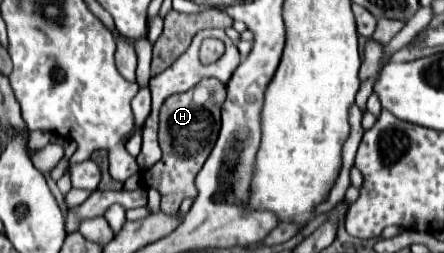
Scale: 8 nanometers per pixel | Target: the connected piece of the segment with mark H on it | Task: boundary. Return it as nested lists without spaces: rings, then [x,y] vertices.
[[[216,82],[212,88],[192,88],[184,94],[170,96],[160,108],[160,148],[162,158],[148,172],[142,172],[144,186],[156,188],[162,196],[160,208],[162,212],[174,214],[180,208],[180,202],[186,196],[196,196],[198,190],[194,186],[194,178],[204,166],[210,150],[220,132],[220,106],[226,98],[226,86]]]

